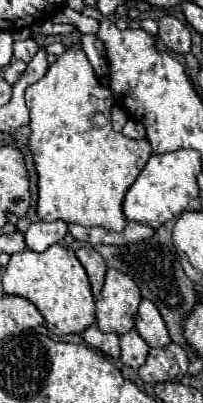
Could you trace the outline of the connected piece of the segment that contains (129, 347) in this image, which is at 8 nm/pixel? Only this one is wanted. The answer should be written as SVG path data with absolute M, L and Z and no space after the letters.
M136 329L120 335L120 349L122 349L122 355L120 355L120 361L132 369L140 369L148 357L148 351L150 347L146 345L146 341L138 335Z

